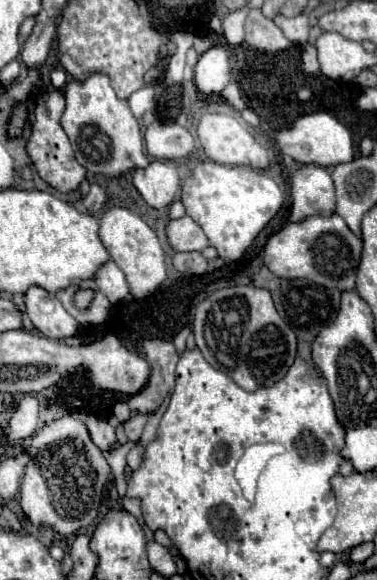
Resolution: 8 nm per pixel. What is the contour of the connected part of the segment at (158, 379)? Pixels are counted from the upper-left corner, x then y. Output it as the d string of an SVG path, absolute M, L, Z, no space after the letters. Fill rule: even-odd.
M161 339L145 341L141 345L141 351L145 353L151 365L151 377L147 387L137 395L133 395L127 401L127 405L131 407L131 411L151 413L159 409L165 395L171 393L175 387L175 367L177 367L179 355L171 341L161 341Z

